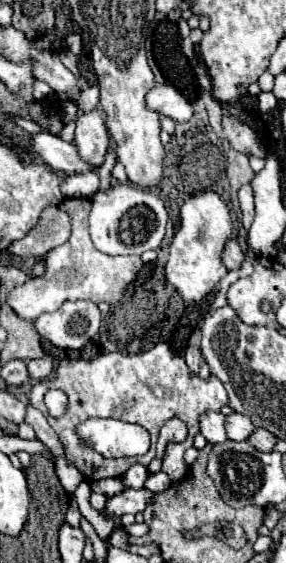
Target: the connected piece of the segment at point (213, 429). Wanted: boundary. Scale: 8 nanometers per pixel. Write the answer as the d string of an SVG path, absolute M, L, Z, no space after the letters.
M214 412L214 414L206 414L206 418L202 418L200 422L200 432L204 434L204 438L212 444L218 444L218 442L226 442L228 436L226 436L226 428L224 428L224 416L220 412Z

